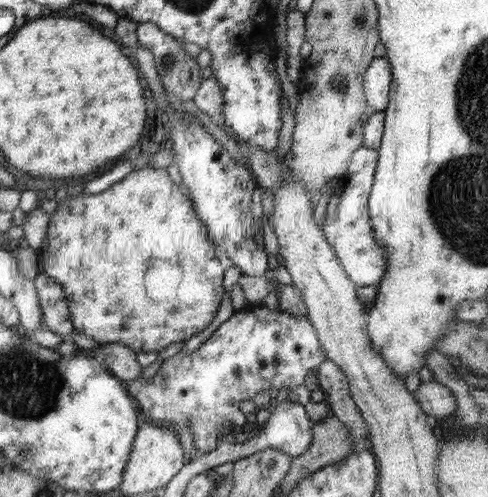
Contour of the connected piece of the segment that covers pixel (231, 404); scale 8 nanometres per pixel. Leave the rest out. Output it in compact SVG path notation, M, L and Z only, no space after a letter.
M260 304L246 305L217 327L196 350L176 353L163 361L150 380L140 374L127 381L127 386L150 420L162 422L177 432L188 427L198 449L196 457L200 457L216 449L218 428L225 422L231 422L237 431L247 423L246 415L240 411L244 400L253 400L260 392L282 388L291 391L304 384L304 376L328 358L320 343L317 329L312 328L307 316L296 318Z

